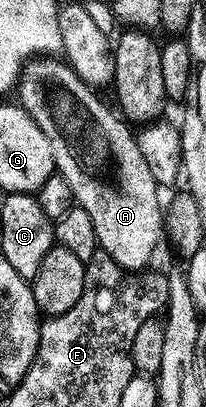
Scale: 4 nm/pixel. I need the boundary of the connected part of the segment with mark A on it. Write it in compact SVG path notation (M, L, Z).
M60 57L29 58L26 65L20 69L19 91L19 106L24 108L50 141L56 171L62 177L66 177L66 181L70 181L70 189L74 189L74 197L79 207L90 213L99 248L125 269L145 268L149 264L147 261L152 255L152 250L159 245L160 239L162 243L164 217L162 199L160 203L160 195L156 192L158 184L150 173L150 165L146 165L146 157L134 131L132 135L133 128L115 110L112 112L96 96L99 94L81 81L78 73Z

